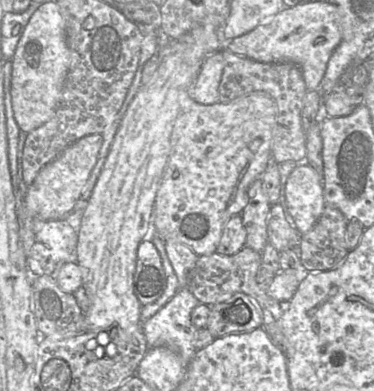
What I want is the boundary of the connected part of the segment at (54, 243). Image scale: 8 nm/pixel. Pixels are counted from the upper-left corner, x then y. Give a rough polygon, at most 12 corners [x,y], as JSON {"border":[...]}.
{"border":[[88,201],[67,220],[35,222],[35,239],[58,268],[77,262],[78,226]]}

